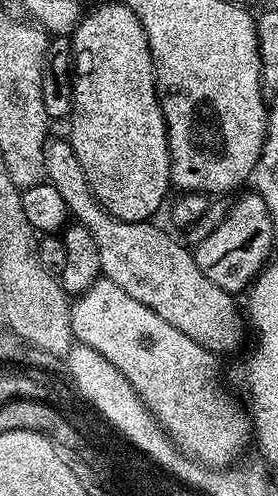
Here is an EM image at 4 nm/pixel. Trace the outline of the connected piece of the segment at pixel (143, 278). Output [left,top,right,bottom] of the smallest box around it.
[46,139,242,354]

